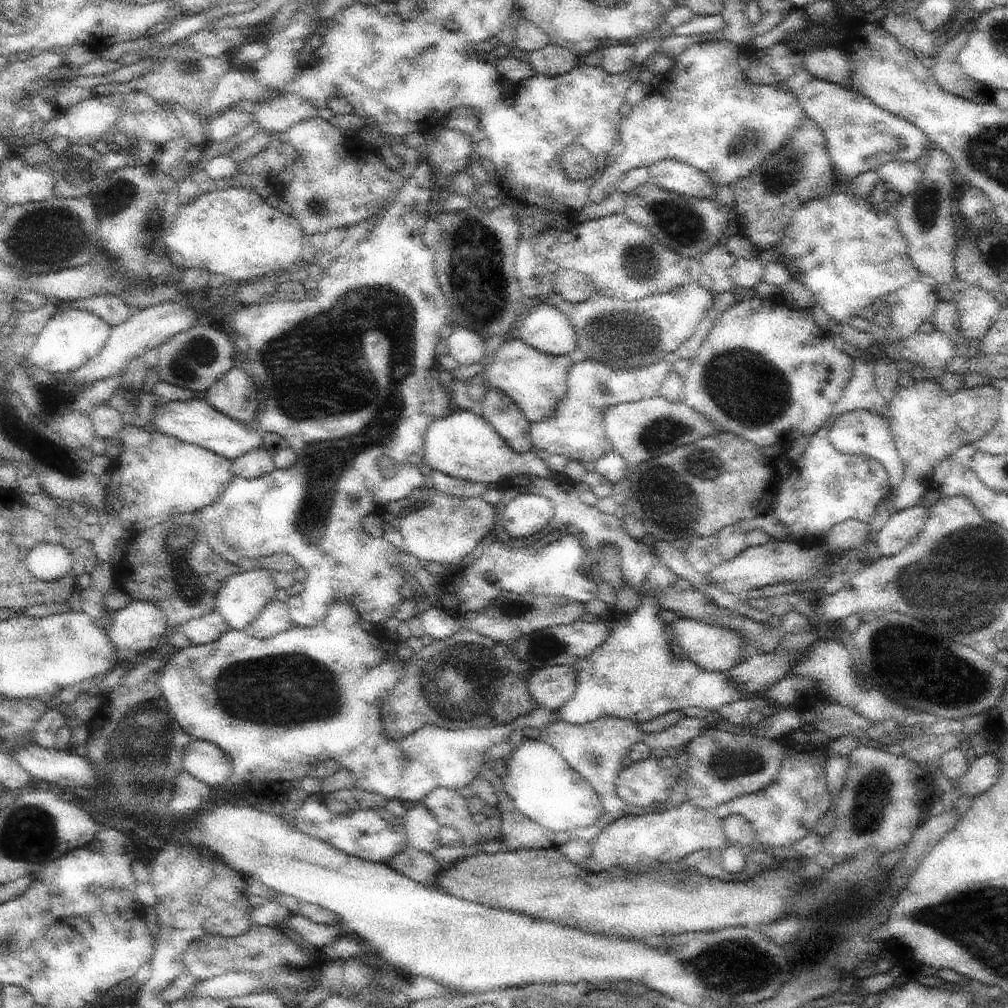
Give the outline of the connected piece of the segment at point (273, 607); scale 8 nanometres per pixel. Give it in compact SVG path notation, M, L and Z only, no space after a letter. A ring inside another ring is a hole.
M273 600L244 631L257 639L269 639L293 626L296 624L288 605L283 601Z

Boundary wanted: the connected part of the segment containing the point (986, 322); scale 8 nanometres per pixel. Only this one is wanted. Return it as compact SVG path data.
M969 285L957 303L959 333L969 343L980 341L1000 314L1002 305L985 288Z

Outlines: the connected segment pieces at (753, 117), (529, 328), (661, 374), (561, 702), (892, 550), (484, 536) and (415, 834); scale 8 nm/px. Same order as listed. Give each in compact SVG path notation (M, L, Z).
M725 38L718 39L717 41L706 41L703 43L696 43L689 46L676 60L668 74L656 80L652 92L642 102L635 104L633 109L629 112L628 116L623 119L620 125L620 141L624 143L622 154L616 157L616 160L607 165L602 173L602 176L590 187L591 200L594 203L602 202L606 197L610 196L612 192L620 191L619 186L621 179L628 174L632 169L638 167L651 167L655 162L664 159L676 159L704 171L711 179L712 182L718 187L723 184L734 186L741 178L746 178L763 160L772 153L781 150L782 145L799 129L802 117L805 114L799 102L794 98L794 95L783 85L768 84L768 85L755 85L747 80L747 76L742 72L738 65L738 54L742 53L742 47L738 46L732 41Z
M539 304L518 324L518 335L540 352L568 355L577 349L576 331L562 307Z
M673 358L628 372L614 372L608 365L588 359L574 363L568 375L567 393L557 404L557 411L549 420L543 418L531 424L531 441L535 450L544 456L561 454L568 460L597 463L613 449L603 423L605 410L613 404L657 397L661 384L670 372L674 372Z
M546 665L536 669L528 679L528 690L540 707L560 711L574 696L577 674L568 665Z
M920 505L896 513L887 520L874 540L880 556L894 556L904 550L918 538L928 519L928 509Z
M436 492L430 504L416 512L404 514L397 528L403 536L407 549L421 561L430 560L448 564L458 564L476 548L482 548L488 541L495 525L494 505L483 497L454 498Z
M424 804L408 809L405 814L404 828L408 847L430 853L438 849L440 842L441 826L435 816Z

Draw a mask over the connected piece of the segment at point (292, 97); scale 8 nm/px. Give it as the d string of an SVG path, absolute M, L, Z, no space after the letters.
M294 93L278 96L276 99L264 100L256 106L252 116L259 130L270 133L285 133L297 122L319 116L314 103Z

